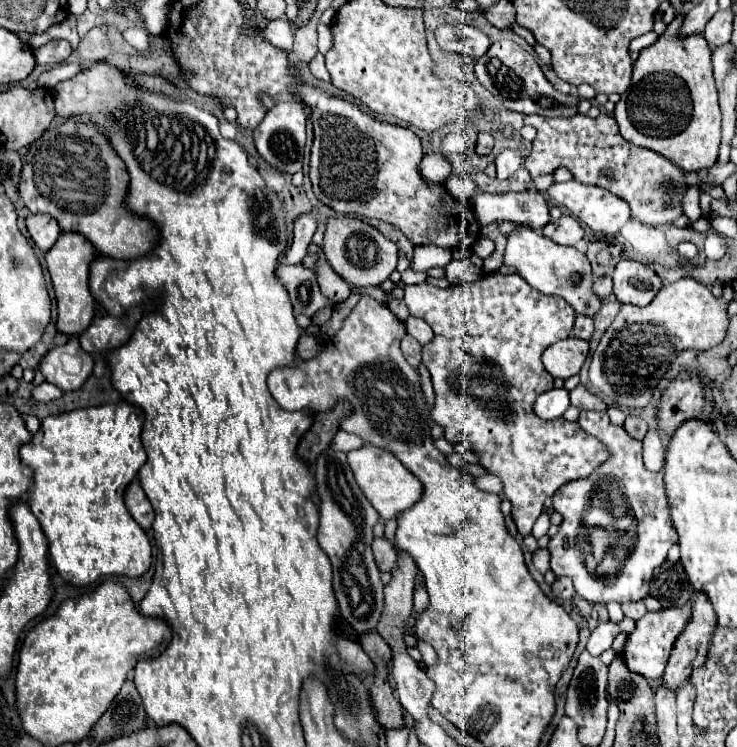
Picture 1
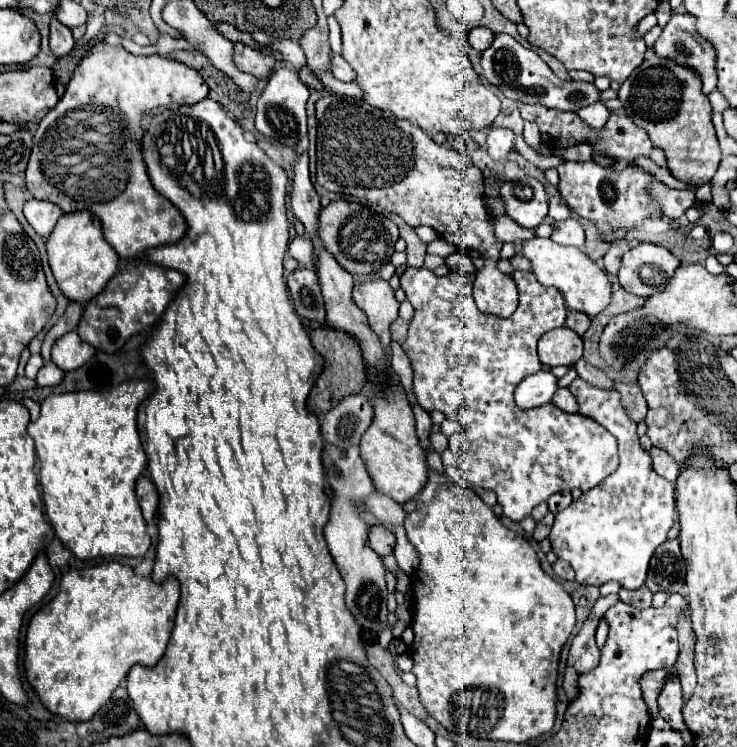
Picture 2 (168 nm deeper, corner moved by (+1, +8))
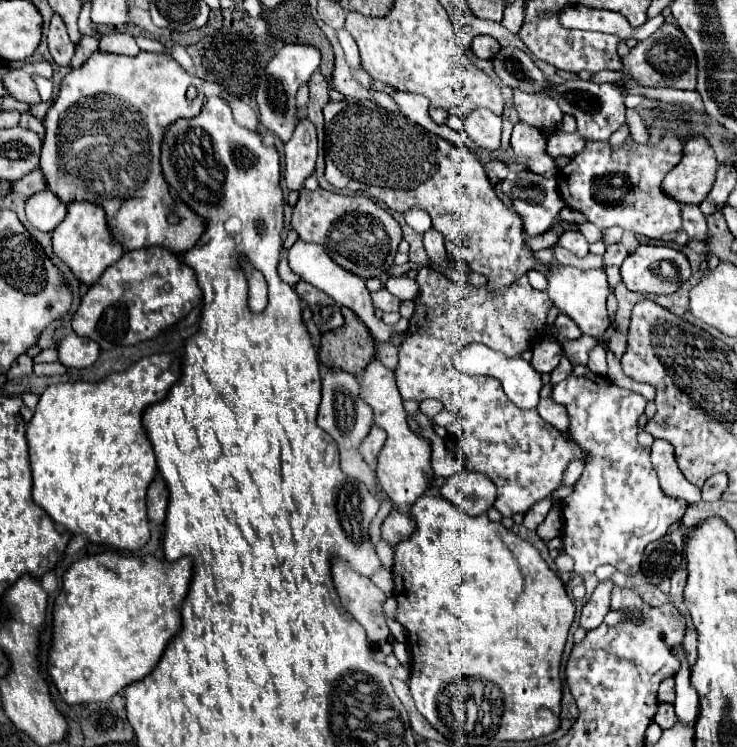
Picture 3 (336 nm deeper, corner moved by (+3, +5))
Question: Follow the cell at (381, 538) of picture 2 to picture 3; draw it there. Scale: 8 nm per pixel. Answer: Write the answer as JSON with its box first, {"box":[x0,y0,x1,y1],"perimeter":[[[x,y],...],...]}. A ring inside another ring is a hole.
{"box":[382,509,416,545],"perimeter":[[[392,509],[390,515],[382,523],[382,537],[390,543],[396,545],[404,539],[408,539],[416,531],[416,523],[410,517],[410,513],[402,513],[400,509]]]}

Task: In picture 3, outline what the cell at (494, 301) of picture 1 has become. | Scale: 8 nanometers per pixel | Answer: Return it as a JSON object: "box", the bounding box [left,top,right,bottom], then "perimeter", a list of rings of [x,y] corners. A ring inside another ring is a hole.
{"box":[394,267,586,517],"perimeter":[[[422,267],[418,271],[416,281],[420,285],[420,293],[414,299],[416,315],[410,319],[410,329],[404,335],[400,355],[398,355],[400,361],[394,371],[400,395],[402,399],[442,401],[444,409],[448,409],[464,429],[466,447],[462,447],[462,451],[464,451],[466,467],[490,477],[498,489],[494,507],[502,513],[502,517],[512,517],[514,513],[526,513],[536,501],[548,497],[562,483],[562,473],[572,459],[586,459],[586,457],[566,433],[560,433],[556,427],[546,423],[538,415],[538,411],[518,409],[506,397],[502,385],[494,377],[470,377],[460,369],[456,369],[454,361],[460,349],[470,343],[484,343],[486,347],[500,351],[508,357],[520,357],[522,351],[528,351],[532,347],[532,341],[538,337],[538,331],[544,333],[546,313],[552,307],[552,301],[544,291],[536,291],[534,287],[530,287],[526,275],[516,279],[510,287],[506,287],[500,293],[492,293],[486,287],[474,287],[470,283],[456,285],[434,267]]]}

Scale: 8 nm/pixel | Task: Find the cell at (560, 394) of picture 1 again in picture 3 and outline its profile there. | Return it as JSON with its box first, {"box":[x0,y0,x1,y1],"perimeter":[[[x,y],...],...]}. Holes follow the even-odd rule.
{"box":[456,345,542,409],"perimeter":[[[468,345],[460,351],[456,365],[466,375],[488,375],[488,377],[498,379],[502,383],[508,399],[512,399],[516,403],[516,407],[520,407],[520,409],[534,409],[540,401],[540,389],[542,389],[540,373],[536,373],[530,367],[530,363],[524,361],[522,357],[506,357],[502,353],[488,349],[486,345]]]}

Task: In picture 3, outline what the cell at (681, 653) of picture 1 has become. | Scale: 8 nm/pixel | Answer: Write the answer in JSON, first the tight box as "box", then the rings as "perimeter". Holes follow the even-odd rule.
{"box":[654,703,676,729],"perimeter":[[[660,703],[658,705],[658,713],[654,717],[654,721],[662,727],[662,729],[668,729],[676,723],[676,713],[674,713],[674,705],[664,705]]]}

